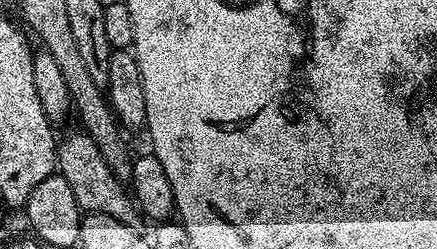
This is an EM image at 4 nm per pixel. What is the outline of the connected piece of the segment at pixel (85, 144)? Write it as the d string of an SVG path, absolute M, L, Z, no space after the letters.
M76 130L72 136L64 140L62 137L57 148L57 172L65 178L65 182L69 182L69 190L73 190L73 198L77 198L77 206L84 213L100 212L132 226L140 223L141 213L132 193L125 187L124 181L115 177L105 158L101 158L101 150L97 150L93 138L89 138L86 132Z

